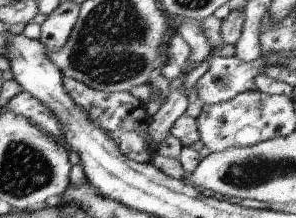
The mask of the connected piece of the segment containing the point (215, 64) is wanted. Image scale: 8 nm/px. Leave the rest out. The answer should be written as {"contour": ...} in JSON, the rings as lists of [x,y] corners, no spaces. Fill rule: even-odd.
{"contour":[[[209,55],[203,61],[209,62],[209,68],[196,80],[195,86],[197,88],[197,98],[206,104],[220,103],[234,97],[238,92],[254,89],[254,77],[256,77],[256,74],[263,72],[265,65],[269,62],[264,61],[264,59],[243,62],[234,56],[210,58]]]}

